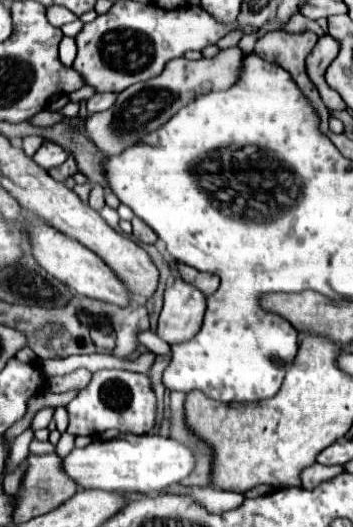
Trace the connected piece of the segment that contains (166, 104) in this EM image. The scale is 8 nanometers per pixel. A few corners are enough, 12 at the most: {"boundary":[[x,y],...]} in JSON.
{"boundary":[[243,54],[169,60],[91,114],[85,134],[115,156],[191,100],[229,88]]}

